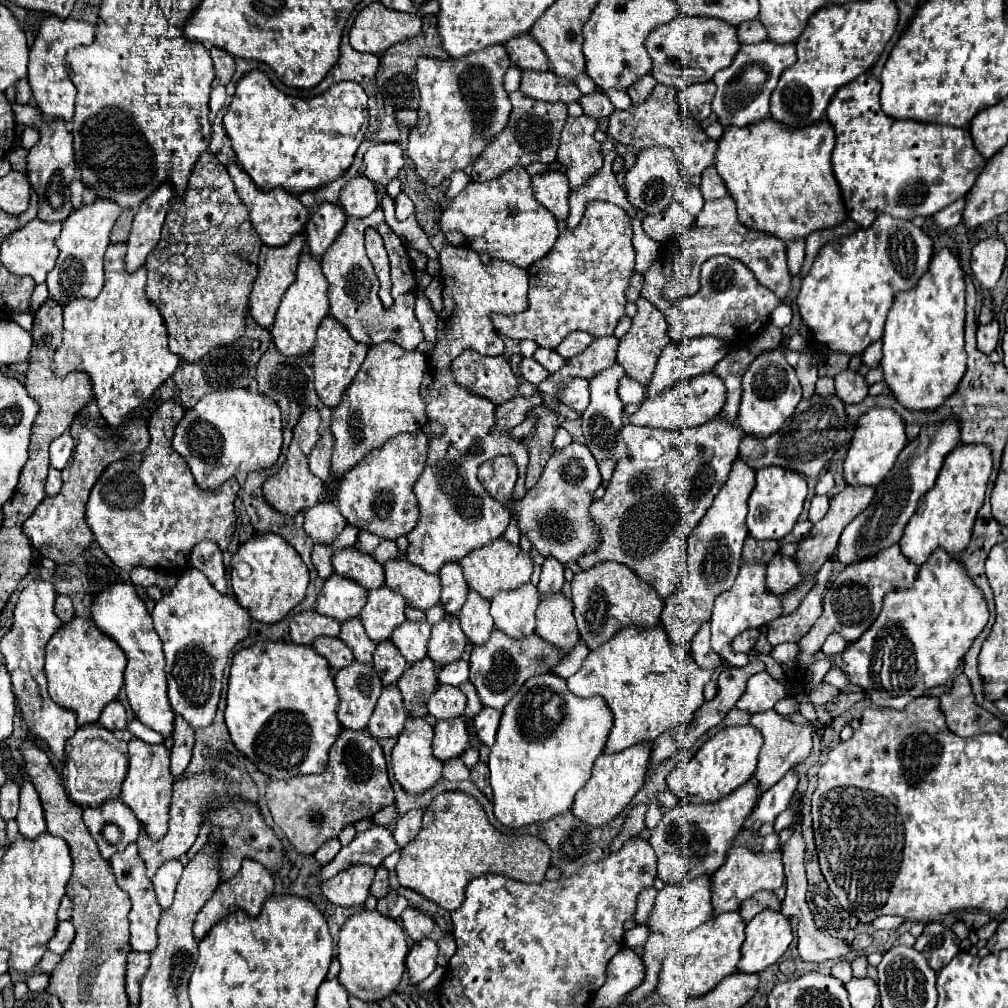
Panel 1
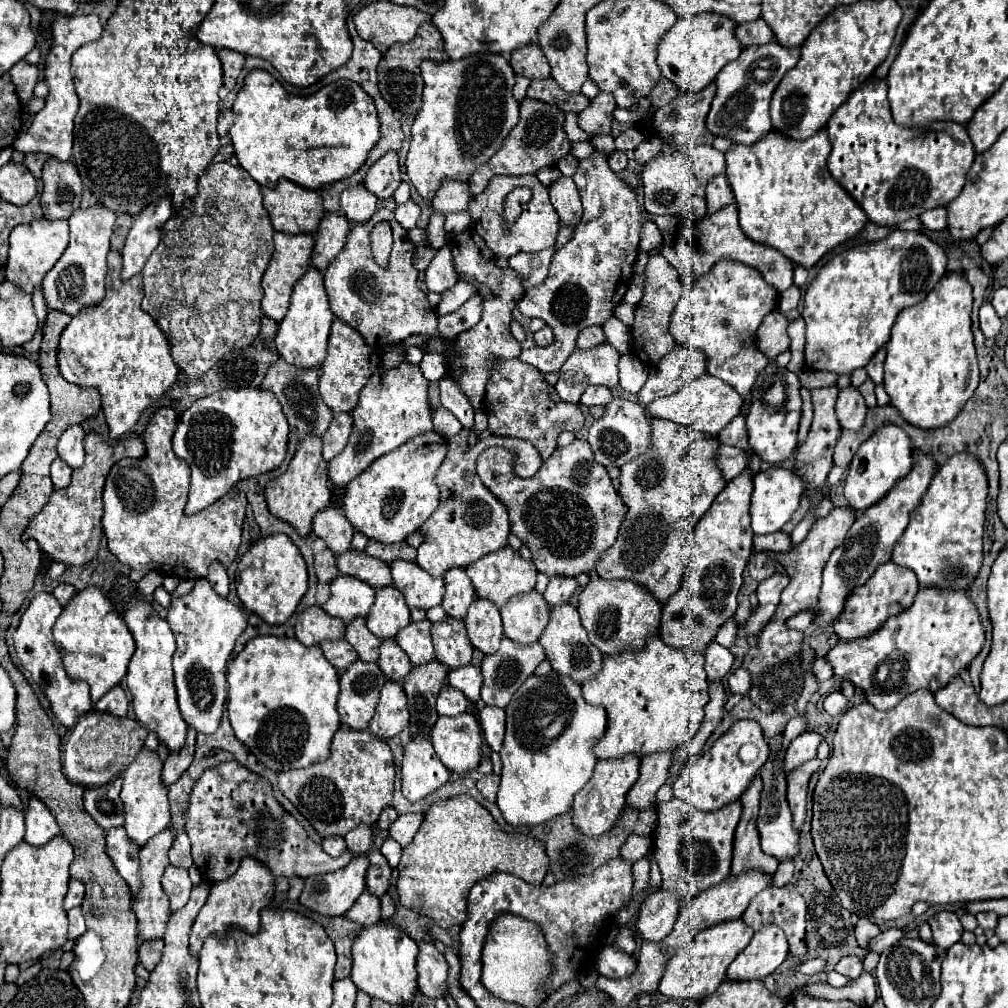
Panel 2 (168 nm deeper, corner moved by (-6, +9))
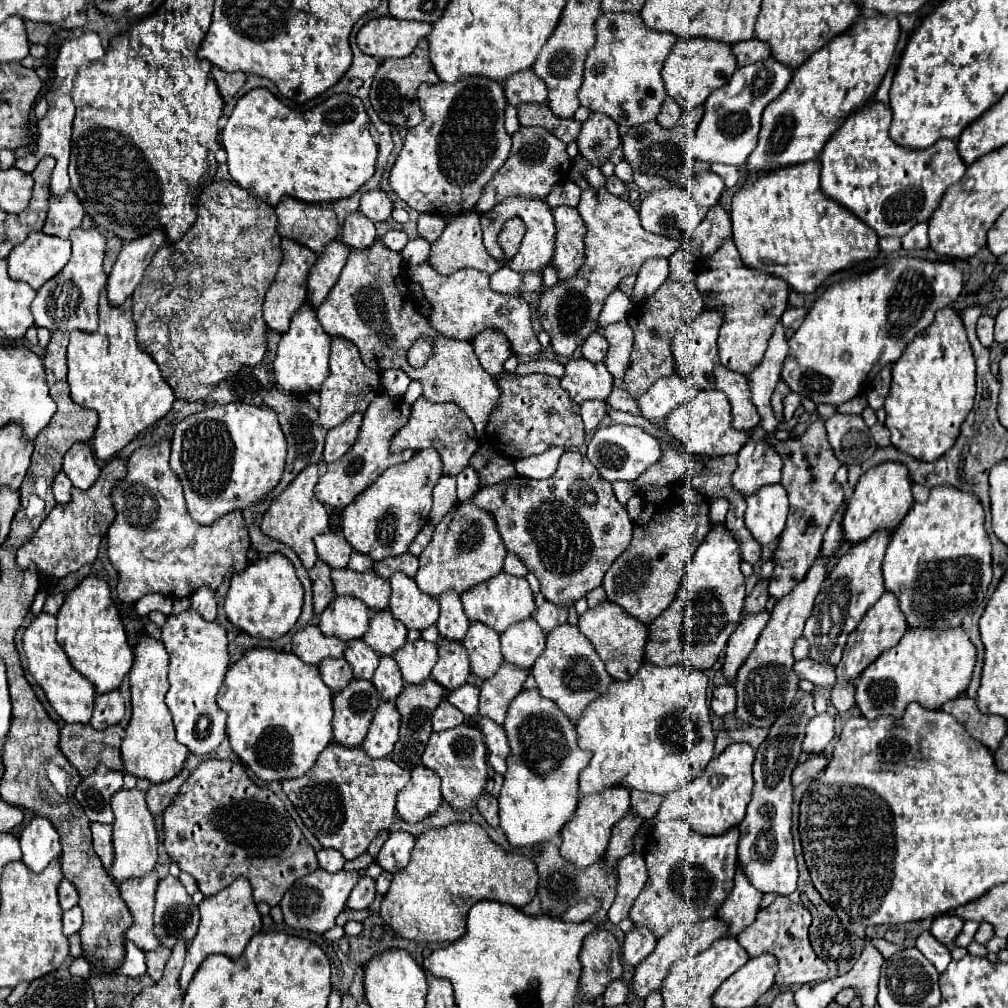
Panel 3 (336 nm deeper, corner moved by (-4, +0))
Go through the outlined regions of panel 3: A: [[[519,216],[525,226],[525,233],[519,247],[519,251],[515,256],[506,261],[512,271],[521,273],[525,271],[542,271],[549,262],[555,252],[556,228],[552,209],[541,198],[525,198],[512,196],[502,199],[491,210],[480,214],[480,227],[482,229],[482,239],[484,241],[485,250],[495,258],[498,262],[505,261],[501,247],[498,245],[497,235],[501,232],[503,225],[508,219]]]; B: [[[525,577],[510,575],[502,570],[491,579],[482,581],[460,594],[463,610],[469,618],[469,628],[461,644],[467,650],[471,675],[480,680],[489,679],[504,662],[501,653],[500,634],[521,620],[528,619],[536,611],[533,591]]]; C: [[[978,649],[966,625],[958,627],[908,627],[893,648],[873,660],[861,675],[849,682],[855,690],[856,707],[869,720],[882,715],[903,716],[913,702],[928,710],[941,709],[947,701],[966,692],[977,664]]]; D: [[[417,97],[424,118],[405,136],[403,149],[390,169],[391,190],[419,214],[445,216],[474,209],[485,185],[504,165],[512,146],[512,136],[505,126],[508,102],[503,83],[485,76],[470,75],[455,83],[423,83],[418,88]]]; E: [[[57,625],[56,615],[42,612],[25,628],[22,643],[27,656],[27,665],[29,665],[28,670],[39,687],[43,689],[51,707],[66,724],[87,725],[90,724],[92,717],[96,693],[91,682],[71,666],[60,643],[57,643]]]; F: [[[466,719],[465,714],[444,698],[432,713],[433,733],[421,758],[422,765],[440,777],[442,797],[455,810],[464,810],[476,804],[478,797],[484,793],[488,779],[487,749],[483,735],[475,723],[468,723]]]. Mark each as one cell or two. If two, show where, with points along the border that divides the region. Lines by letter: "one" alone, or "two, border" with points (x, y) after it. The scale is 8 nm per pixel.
A: one
B: two, border (470, 622), (472, 620), (479, 620), (500, 633)
C: one
D: one
E: one
F: two, border (465, 722), (452, 728), (433, 732)

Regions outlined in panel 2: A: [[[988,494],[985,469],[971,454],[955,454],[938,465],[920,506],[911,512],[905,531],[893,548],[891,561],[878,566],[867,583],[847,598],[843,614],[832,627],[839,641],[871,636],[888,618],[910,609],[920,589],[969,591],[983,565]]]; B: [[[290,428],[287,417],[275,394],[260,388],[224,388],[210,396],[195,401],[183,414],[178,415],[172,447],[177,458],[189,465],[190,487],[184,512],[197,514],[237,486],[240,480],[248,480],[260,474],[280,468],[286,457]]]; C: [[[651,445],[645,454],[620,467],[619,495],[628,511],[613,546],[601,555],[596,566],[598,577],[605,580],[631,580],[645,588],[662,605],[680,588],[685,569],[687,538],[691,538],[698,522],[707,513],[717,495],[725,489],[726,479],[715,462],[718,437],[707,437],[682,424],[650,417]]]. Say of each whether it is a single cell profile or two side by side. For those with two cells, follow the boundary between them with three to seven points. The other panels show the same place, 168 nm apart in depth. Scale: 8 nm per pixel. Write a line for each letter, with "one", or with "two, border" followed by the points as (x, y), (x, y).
A: two, border (891, 561), (910, 569), (916, 578), (919, 589)
B: one
C: one

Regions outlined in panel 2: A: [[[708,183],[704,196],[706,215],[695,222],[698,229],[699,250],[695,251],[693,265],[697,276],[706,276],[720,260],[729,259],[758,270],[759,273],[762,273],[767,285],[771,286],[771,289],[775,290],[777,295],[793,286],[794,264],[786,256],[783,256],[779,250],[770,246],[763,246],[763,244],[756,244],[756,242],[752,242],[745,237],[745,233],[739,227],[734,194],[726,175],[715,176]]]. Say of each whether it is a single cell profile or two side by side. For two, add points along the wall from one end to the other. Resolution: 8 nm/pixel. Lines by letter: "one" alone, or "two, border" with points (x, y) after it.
A: two, border (733, 203), (719, 209), (706, 215)

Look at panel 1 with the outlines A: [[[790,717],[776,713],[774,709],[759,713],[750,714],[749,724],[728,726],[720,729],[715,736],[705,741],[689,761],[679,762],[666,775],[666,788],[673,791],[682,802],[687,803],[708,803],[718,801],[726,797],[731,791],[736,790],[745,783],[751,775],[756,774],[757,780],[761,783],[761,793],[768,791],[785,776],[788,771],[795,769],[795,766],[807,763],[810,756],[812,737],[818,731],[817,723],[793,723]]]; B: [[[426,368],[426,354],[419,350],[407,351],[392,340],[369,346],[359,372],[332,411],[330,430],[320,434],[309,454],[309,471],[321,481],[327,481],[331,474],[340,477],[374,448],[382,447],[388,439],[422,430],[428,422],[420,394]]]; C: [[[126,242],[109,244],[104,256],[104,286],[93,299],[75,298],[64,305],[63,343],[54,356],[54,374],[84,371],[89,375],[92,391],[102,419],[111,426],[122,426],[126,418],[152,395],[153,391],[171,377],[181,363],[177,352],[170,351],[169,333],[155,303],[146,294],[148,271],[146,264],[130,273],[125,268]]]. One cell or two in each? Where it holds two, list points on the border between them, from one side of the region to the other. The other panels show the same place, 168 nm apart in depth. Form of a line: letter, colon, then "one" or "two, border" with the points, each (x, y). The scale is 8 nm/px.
A: two, border (749, 724), (752, 724), (758, 730), (762, 739), (755, 773)
B: two, border (330, 430), (333, 439), (330, 458), (332, 473)
C: one

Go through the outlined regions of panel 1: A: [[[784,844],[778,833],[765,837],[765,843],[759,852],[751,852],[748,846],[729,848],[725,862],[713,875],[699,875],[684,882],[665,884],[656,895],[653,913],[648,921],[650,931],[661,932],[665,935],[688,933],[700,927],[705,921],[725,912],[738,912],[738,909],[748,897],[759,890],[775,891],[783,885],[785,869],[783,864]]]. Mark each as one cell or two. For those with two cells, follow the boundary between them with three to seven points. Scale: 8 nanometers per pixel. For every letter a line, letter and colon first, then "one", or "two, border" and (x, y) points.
A: two, border (710, 876), (711, 903), (714, 915)

